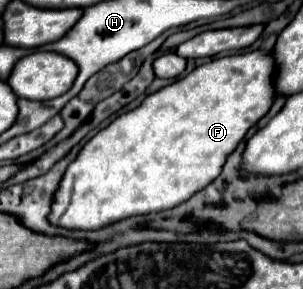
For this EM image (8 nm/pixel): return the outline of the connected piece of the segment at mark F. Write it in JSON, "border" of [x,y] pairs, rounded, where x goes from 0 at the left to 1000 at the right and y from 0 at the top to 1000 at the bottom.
{"border":[[[845,173],[713,201],[574,291],[482,332],[449,381],[389,401],[277,498],[198,623],[158,768],[224,796],[323,796],[429,747],[535,734],[601,706],[726,602],[746,540],[805,478],[818,443],[891,381],[904,346],[898,256],[904,215],[891,187]]]}

